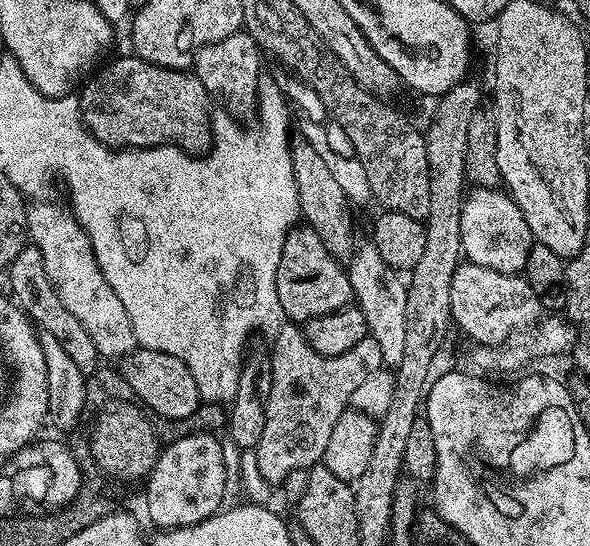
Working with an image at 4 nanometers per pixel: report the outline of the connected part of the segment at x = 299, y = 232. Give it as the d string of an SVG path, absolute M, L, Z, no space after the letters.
M296 224L285 236L281 264L277 264L277 296L284 315L292 323L302 324L311 318L335 312L352 305L353 295L344 263L325 248L313 227Z

